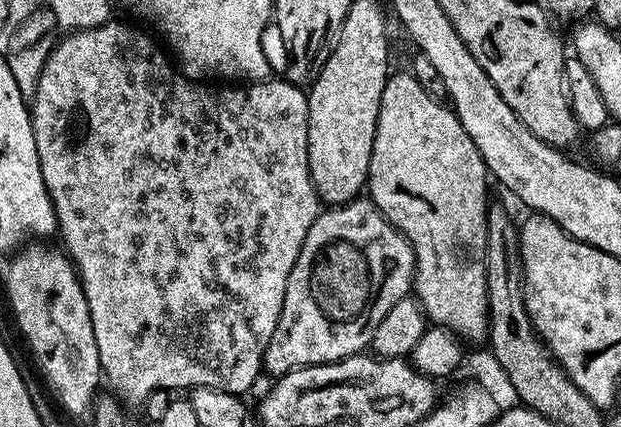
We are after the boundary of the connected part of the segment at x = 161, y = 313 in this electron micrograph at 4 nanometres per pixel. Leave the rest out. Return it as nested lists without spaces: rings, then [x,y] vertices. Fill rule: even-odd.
[[[111,19],[104,25],[97,25],[91,29],[76,29],[73,33],[65,34],[50,50],[48,59],[38,76],[38,85],[34,89],[32,98],[32,108],[30,110],[30,122],[34,128],[34,138],[36,139],[36,151],[40,159],[40,171],[44,175],[46,190],[50,192],[50,202],[54,204],[54,214],[58,217],[57,232],[62,233],[61,244],[65,252],[74,263],[74,268],[78,271],[78,276],[82,283],[82,290],[86,296],[89,307],[89,315],[92,319],[92,331],[96,335],[96,347],[100,355],[102,372],[105,380],[110,380],[109,388],[127,406],[141,406],[146,397],[152,395],[154,391],[167,389],[176,391],[184,389],[191,391],[197,387],[219,389],[224,392],[237,395],[249,394],[252,383],[263,372],[262,360],[266,354],[268,343],[272,339],[272,331],[276,331],[276,323],[280,323],[280,311],[284,307],[284,291],[288,287],[288,275],[292,275],[292,267],[304,247],[304,239],[308,235],[308,227],[318,217],[320,212],[320,198],[314,184],[310,178],[310,168],[308,167],[308,93],[301,84],[285,79],[267,79],[247,84],[245,87],[234,87],[238,89],[213,89],[213,84],[203,83],[198,79],[191,79],[185,73],[179,71],[172,64],[167,50],[163,48],[157,40],[153,41],[149,37],[149,32],[141,33],[138,29],[133,29],[130,25],[121,25],[117,19]]]

